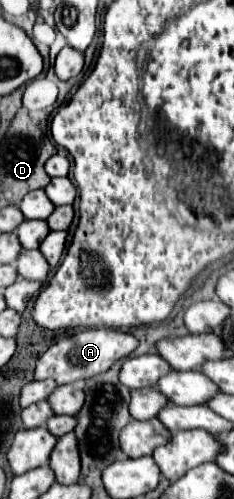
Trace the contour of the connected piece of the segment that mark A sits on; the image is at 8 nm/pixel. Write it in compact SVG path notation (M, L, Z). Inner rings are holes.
M83 329L71 337L59 339L55 345L51 345L37 361L35 367L35 379L55 379L59 385L73 383L77 379L89 379L93 375L99 375L107 371L115 361L125 359L129 353L133 353L139 345L139 339L131 333L117 331L117 329Z

